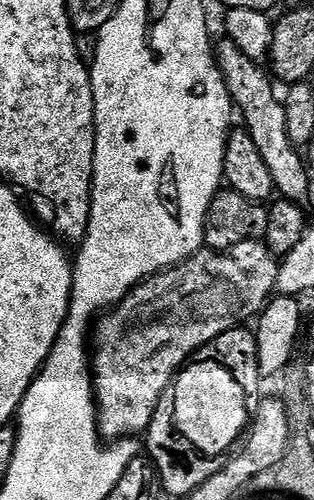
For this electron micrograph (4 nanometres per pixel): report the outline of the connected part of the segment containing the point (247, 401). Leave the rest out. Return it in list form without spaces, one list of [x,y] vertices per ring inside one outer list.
[[[212,351],[193,353],[187,365],[177,372],[171,386],[168,403],[172,403],[170,429],[186,441],[202,459],[226,459],[241,444],[252,424],[254,397],[244,390],[245,382],[230,371],[222,371],[212,359]]]

